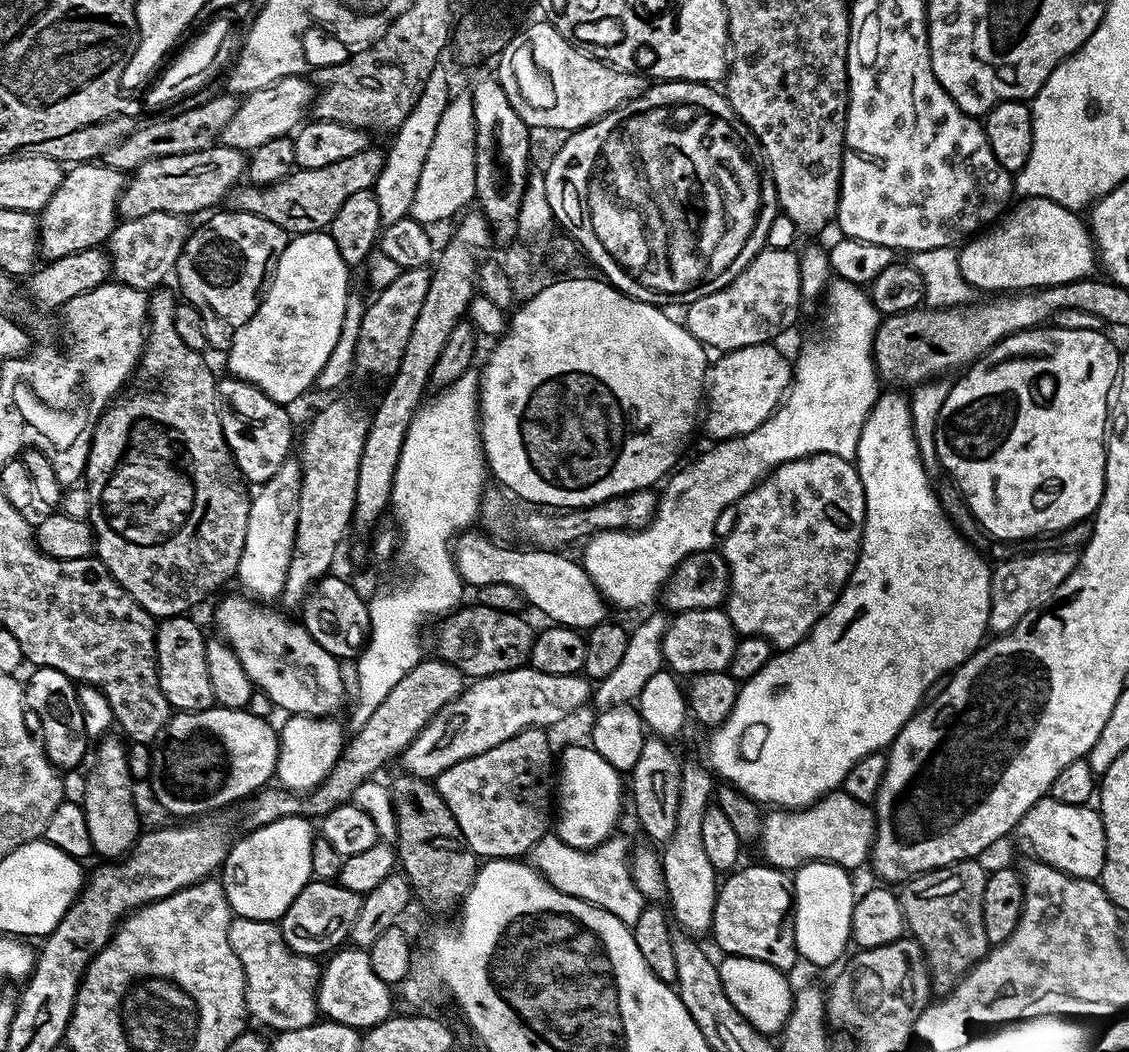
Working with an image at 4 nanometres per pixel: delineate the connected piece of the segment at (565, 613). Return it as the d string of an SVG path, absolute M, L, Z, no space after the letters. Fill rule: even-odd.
M465 530L454 540L456 569L469 589L479 590L492 584L505 584L523 599L525 596L548 622L562 628L584 630L609 619L609 605L579 559L571 560L564 556L568 554L560 550L535 546L525 547L525 552L520 548L503 548L491 540L491 535L476 531Z

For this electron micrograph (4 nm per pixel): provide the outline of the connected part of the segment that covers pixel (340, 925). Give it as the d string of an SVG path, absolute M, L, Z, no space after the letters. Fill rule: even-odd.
M313 878L300 891L298 898L290 902L286 914L280 917L278 923L282 938L303 956L320 958L320 955L331 954L351 937L361 899L361 893L346 890L338 882Z

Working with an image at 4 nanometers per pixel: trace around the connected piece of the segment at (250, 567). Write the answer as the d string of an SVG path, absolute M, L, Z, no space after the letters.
M289 458L280 467L278 474L274 474L274 478L259 485L257 492L260 493L256 497L253 495L248 505L248 525L238 569L238 580L244 583L243 591L251 594L257 601L272 602L275 596L276 599L283 597L286 574L294 550L303 478L299 459Z

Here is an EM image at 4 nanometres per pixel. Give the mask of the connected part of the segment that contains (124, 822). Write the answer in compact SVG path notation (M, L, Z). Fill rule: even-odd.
M104 738L99 741L96 752L96 769L88 780L82 807L86 814L86 826L90 829L92 851L100 858L120 858L132 851L141 835L140 816L132 801L134 781L128 769L128 748L125 741ZM124 743L124 744L123 744Z

